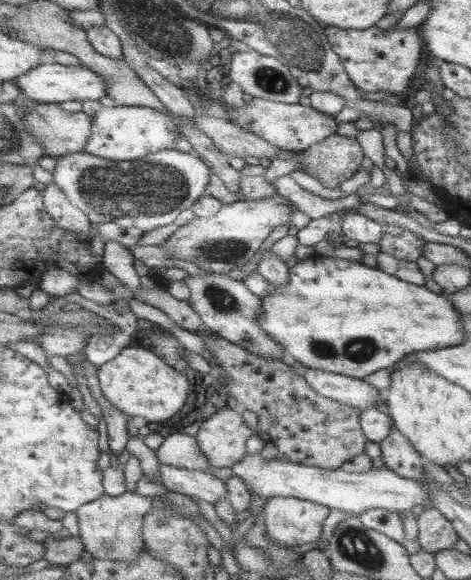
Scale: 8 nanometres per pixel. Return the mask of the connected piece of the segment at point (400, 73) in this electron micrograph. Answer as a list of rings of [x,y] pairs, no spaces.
[[[327,26],[324,32],[351,81],[365,92],[388,91],[394,96],[405,93],[410,85],[409,81],[417,77],[419,63],[427,55],[418,28],[389,28],[385,31],[377,26],[361,30]]]

